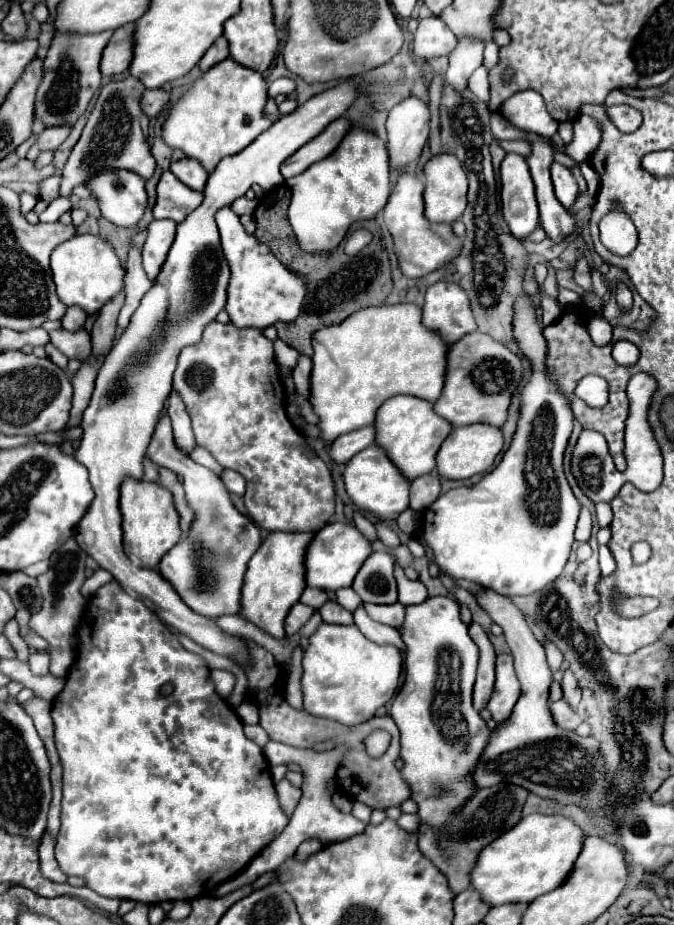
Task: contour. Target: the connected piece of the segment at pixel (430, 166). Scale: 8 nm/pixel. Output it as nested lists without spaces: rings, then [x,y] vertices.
[[[439,152],[423,166],[425,176],[425,216],[431,222],[455,222],[467,206],[467,176],[461,162],[447,152]]]

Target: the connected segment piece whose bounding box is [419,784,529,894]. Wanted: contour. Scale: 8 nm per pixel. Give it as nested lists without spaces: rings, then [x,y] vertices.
[[[515,784],[491,786],[489,790],[475,792],[463,806],[459,806],[451,814],[451,818],[441,828],[421,824],[419,850],[425,858],[431,858],[431,862],[447,876],[453,894],[459,894],[469,888],[469,870],[473,868],[481,848],[485,848],[489,842],[493,842],[497,836],[511,830],[519,822],[527,794],[527,790]]]

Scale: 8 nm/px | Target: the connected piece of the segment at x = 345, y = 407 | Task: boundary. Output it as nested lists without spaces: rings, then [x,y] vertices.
[[[383,304],[383,306],[373,306],[373,308],[363,308],[359,312],[355,312],[351,318],[347,318],[347,322],[341,322],[339,326],[327,326],[319,332],[313,334],[313,370],[311,370],[311,394],[309,394],[309,402],[313,406],[313,412],[319,416],[319,430],[321,430],[321,438],[323,442],[331,444],[337,436],[341,434],[347,434],[351,430],[357,430],[357,428],[363,428],[363,426],[371,426],[373,420],[375,420],[375,412],[377,408],[387,400],[387,398],[393,398],[393,396],[399,396],[399,394],[407,394],[407,396],[415,396],[415,398],[421,398],[421,400],[427,400],[427,402],[435,402],[435,398],[439,398],[439,390],[443,388],[443,366],[445,366],[445,352],[447,352],[447,344],[431,330],[427,330],[423,324],[421,324],[421,308],[415,306],[415,304],[395,304],[395,306],[389,306],[389,304]]]

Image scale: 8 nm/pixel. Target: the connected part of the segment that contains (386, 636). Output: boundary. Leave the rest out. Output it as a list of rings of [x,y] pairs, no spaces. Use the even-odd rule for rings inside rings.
[[[359,606],[355,612],[353,612],[353,620],[355,620],[355,626],[361,630],[361,634],[369,640],[373,640],[375,644],[393,644],[397,646],[399,650],[405,650],[403,646],[403,640],[399,638],[399,632],[391,626],[385,626],[385,624],[379,624],[375,620],[371,620],[367,616],[367,612],[363,610],[363,606]]]

